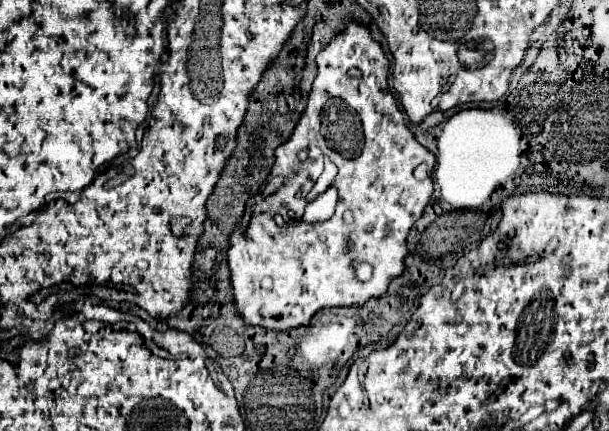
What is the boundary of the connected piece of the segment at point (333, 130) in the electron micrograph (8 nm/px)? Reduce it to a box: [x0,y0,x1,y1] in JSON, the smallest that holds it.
[228,21,436,331]

